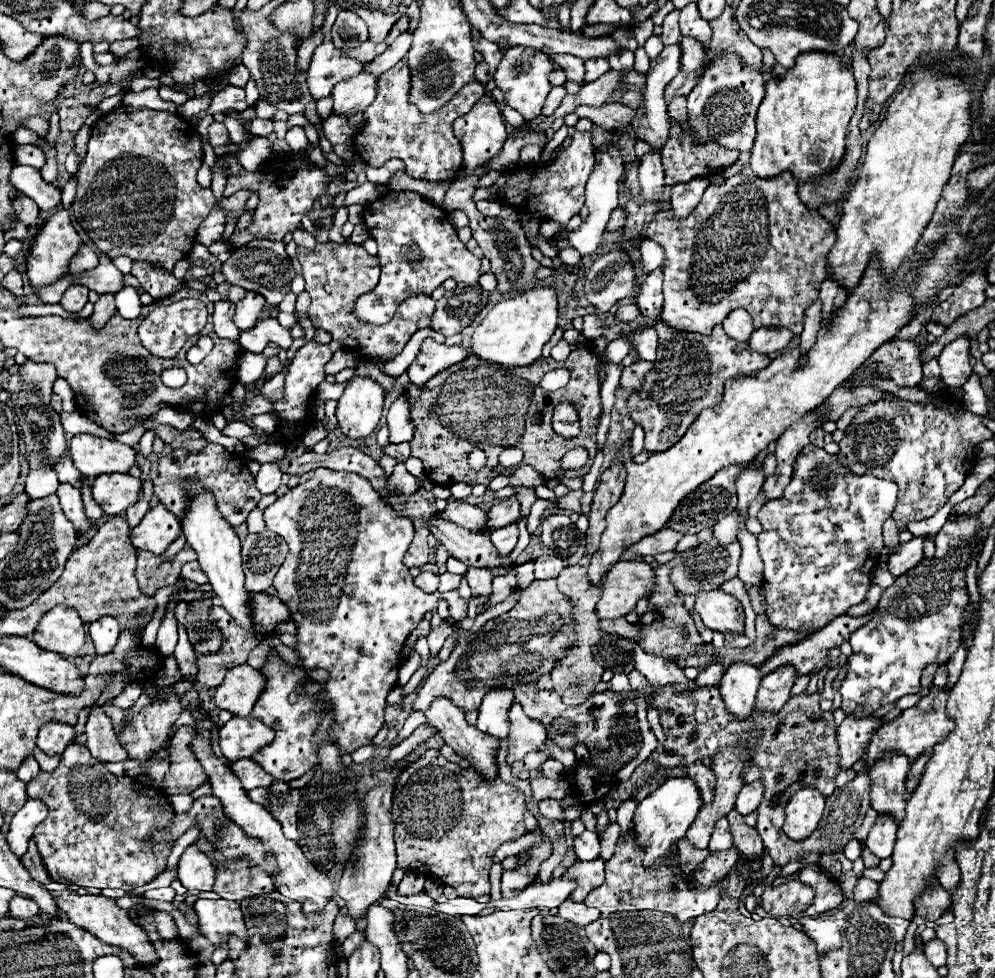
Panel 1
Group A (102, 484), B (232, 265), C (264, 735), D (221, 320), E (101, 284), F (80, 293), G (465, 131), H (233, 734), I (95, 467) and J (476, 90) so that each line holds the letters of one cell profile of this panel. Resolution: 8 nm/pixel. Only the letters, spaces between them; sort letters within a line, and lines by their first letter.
A
B
C H
D
E
F
G
I
J

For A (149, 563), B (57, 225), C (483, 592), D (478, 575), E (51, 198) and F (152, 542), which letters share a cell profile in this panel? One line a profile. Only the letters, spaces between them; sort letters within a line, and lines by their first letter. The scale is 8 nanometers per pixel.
A
B
C D
E
F

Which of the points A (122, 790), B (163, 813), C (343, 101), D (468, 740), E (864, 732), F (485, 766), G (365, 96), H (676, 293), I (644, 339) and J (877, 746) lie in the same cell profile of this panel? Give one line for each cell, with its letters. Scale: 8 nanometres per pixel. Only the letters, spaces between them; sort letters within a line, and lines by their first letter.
A B
C G
D F
E
H
I
J

